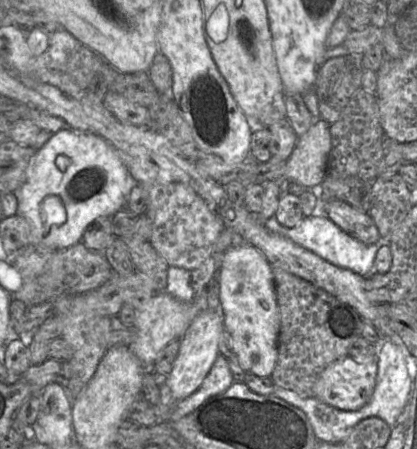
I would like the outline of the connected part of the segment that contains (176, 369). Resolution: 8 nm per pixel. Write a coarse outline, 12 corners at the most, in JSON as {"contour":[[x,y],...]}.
{"contour":[[205,310],[180,339],[167,376],[174,401],[193,394],[219,353],[220,312]]}

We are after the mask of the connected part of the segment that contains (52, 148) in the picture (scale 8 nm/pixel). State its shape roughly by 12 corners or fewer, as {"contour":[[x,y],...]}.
{"contour":[[64,128],[13,193],[34,238],[81,242],[137,183],[100,136]]}

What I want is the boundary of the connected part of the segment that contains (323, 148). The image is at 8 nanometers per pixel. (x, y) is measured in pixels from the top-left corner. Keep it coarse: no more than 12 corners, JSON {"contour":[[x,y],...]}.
{"contour":[[329,127],[298,137],[283,178],[317,189],[327,174]]}

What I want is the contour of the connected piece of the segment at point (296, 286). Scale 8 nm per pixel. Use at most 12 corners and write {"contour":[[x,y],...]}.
{"contour":[[272,267],[280,315],[274,384],[314,397],[363,320]]}

